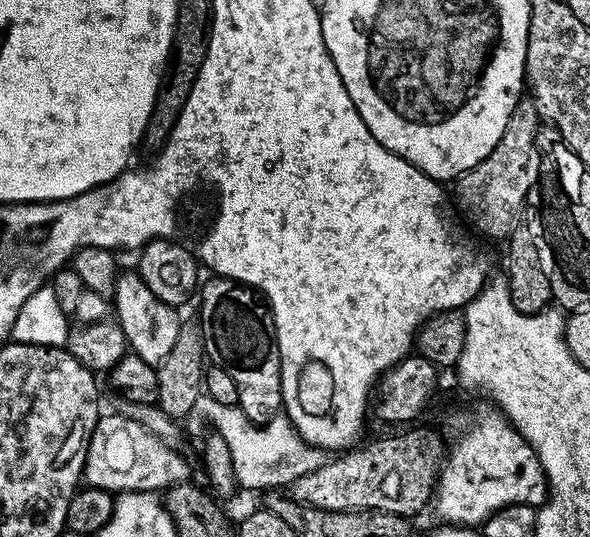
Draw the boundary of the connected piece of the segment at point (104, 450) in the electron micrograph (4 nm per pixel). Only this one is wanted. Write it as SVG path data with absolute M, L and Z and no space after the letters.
M107 413L101 415L92 431L82 478L87 487L101 488L113 494L159 493L173 484L185 484L192 478L187 460L178 451L123 413Z

